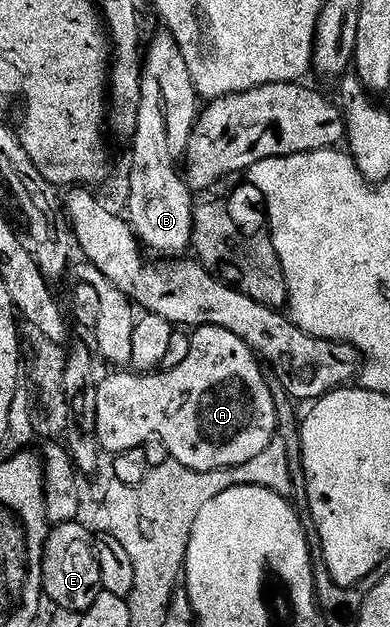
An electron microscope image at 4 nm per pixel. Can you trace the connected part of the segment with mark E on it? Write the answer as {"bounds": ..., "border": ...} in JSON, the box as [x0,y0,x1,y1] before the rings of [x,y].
{"bounds":[42,522,102,611],"border":[[[78,522],[56,523],[49,528],[42,558],[42,590],[45,598],[63,611],[87,611],[102,589],[100,565],[94,552],[94,539]]]}

